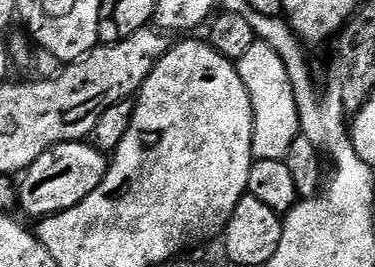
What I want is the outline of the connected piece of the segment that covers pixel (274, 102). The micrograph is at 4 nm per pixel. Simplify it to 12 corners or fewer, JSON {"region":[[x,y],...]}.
{"region":[[257,38],[237,67],[252,157],[286,160],[301,133],[285,62]]}

